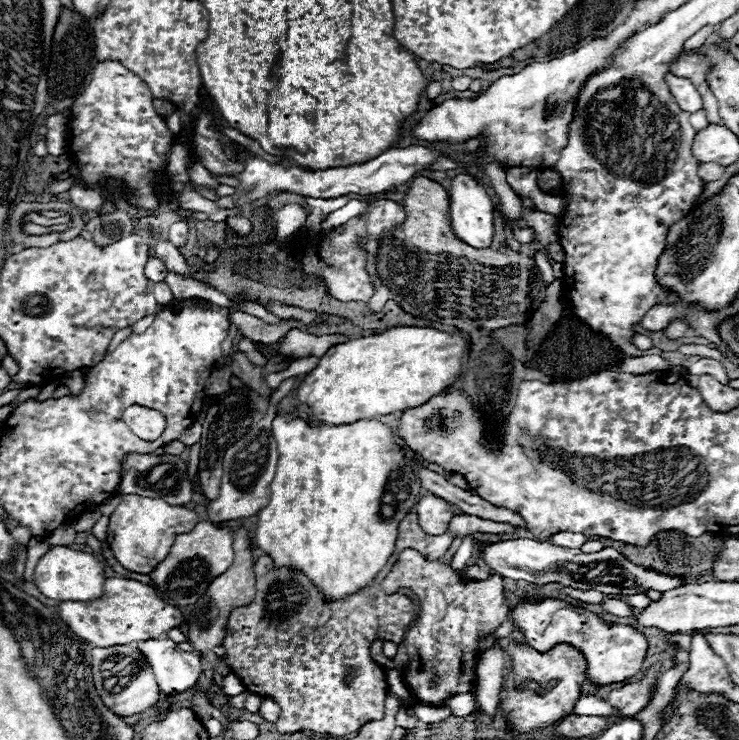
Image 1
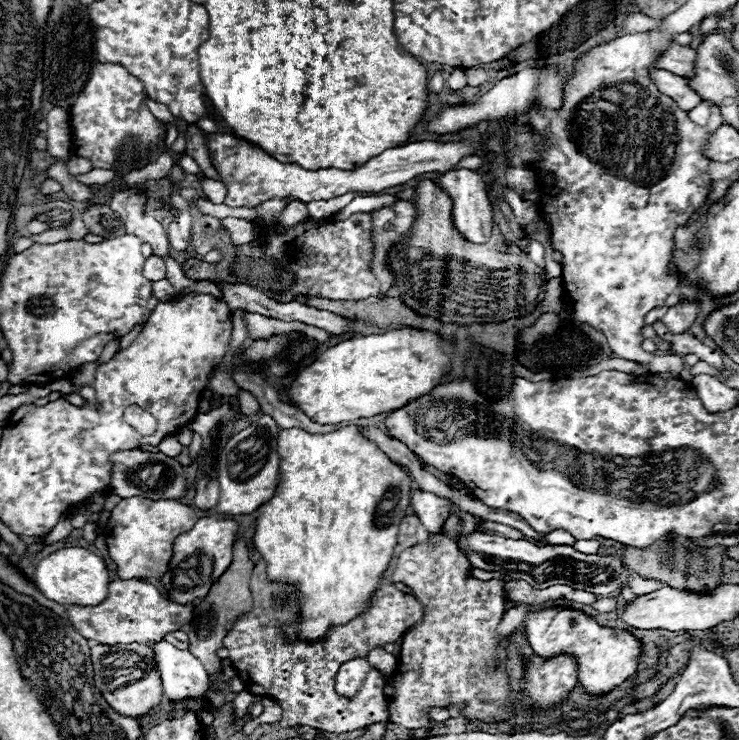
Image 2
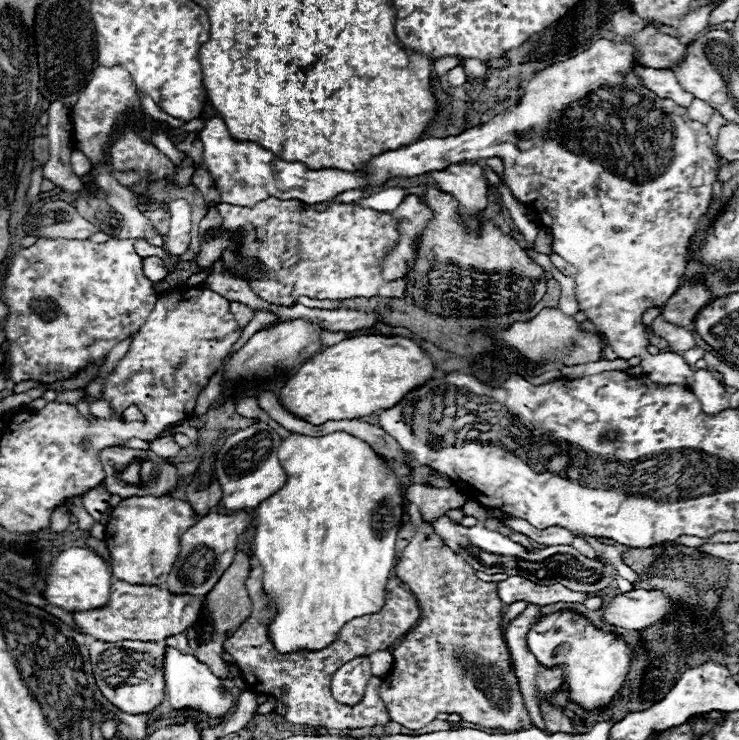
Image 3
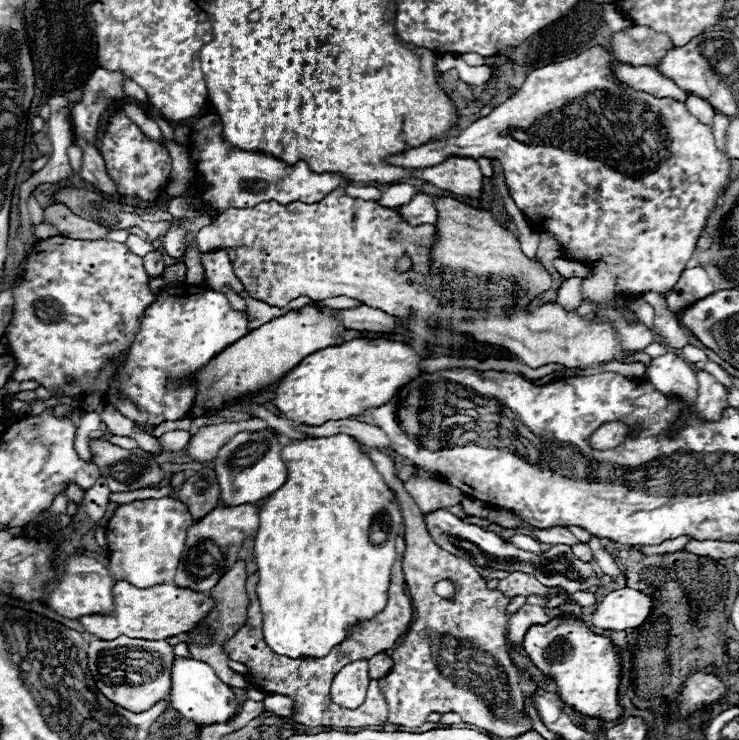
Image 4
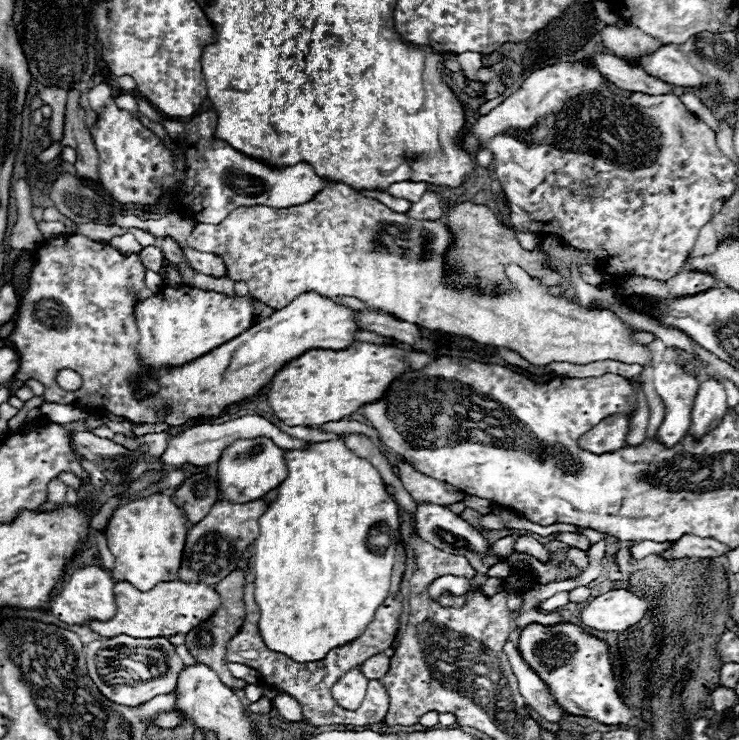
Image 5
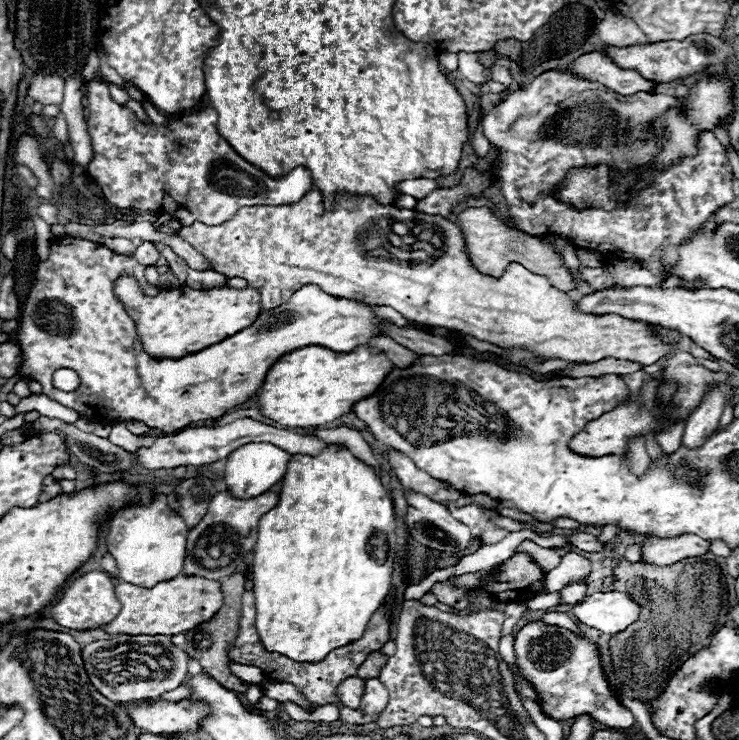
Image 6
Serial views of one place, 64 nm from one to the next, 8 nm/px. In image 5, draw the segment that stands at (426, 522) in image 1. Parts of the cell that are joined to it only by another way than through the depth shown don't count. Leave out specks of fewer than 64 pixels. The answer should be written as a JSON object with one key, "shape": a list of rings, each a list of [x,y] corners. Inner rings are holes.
{"shape":[[[405,460],[397,461],[396,467],[404,488],[412,494],[412,498],[416,502],[432,502],[432,504],[450,506],[454,502],[464,500],[464,496],[466,496],[462,490],[458,490],[446,482],[440,482],[440,480],[420,474]]]}

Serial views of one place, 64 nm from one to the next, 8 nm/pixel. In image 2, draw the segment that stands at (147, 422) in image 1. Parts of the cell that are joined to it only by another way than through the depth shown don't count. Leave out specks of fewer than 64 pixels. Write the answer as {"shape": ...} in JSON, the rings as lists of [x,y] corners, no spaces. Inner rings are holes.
{"shape":[[[128,408],[128,410],[124,412],[124,420],[126,420],[130,426],[134,426],[142,436],[154,434],[154,432],[156,432],[156,426],[158,426],[158,422],[152,418],[152,414],[148,414],[148,412],[142,410],[142,408]]]}

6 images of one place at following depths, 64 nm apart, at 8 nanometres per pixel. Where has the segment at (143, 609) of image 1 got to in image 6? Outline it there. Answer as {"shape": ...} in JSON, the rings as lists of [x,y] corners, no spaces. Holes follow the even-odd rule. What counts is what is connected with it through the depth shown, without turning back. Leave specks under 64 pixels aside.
{"shape":[[[180,574],[172,580],[156,584],[154,588],[138,588],[128,582],[118,582],[116,596],[118,596],[122,608],[110,624],[102,626],[102,630],[108,634],[130,634],[130,636],[164,634],[164,636],[172,636],[172,634],[192,630],[194,626],[210,620],[222,608],[220,582],[206,580],[200,576],[182,576]]]}

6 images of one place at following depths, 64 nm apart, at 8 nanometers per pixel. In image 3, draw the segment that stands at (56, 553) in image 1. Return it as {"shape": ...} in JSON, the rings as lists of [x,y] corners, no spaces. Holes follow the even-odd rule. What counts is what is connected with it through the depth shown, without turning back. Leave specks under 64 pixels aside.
{"shape":[[[68,548],[60,552],[42,574],[44,580],[44,598],[68,612],[102,608],[110,598],[112,572],[108,564],[88,548]]]}

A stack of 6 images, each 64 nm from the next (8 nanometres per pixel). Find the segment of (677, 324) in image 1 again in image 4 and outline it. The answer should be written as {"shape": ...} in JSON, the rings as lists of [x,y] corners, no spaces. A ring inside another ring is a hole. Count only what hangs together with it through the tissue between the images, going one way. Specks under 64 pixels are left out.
{"shape":[[[686,268],[678,280],[678,284],[674,286],[674,290],[668,294],[666,304],[668,310],[678,318],[678,314],[696,304],[698,300],[706,298],[708,294],[712,294],[716,290],[714,282],[708,278],[704,268]]]}

